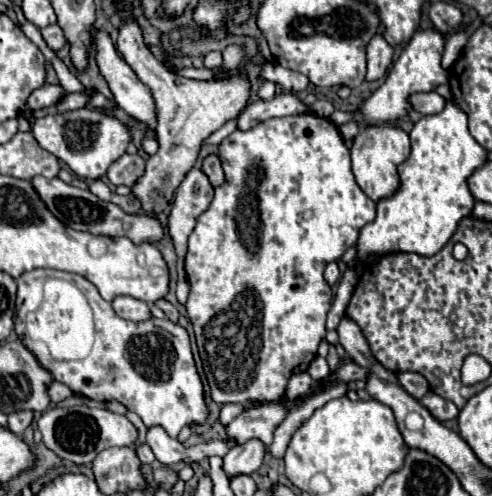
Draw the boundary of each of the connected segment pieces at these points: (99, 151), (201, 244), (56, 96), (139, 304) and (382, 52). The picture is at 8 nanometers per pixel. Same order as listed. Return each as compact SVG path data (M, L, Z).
M90 106L70 112L50 112L48 116L36 120L32 134L44 150L54 154L58 160L66 162L74 174L86 180L104 176L108 166L120 156L124 156L128 144L132 142L132 134L124 122L120 122L112 114Z
M302 112L296 116L264 120L250 130L234 130L228 138L222 140L218 156L222 160L226 182L220 188L216 188L214 200L198 216L196 226L188 238L188 252L184 258L184 268L186 268L186 276L190 284L190 294L186 300L186 310L194 326L196 344L200 350L206 378L210 382L212 398L220 404L228 404L228 402L242 404L244 400L262 400L262 398L276 400L284 396L290 376L304 372L310 366L310 362L316 358L316 350L326 336L326 314L332 306L332 288L328 286L323 276L325 266L329 262L340 259L350 246L358 242L360 230L376 218L376 202L368 200L368 196L364 196L364 192L356 184L352 168L350 168L350 150L346 148L344 138L338 132L338 126L330 118Z
M44 84L42 88L34 90L28 96L26 110L32 112L32 110L40 110L40 108L50 108L50 106L58 104L64 96L66 96L66 92L64 92L64 88L60 84Z
M118 296L114 302L112 302L112 308L114 312L124 318L124 320L134 320L134 322L142 322L142 320L148 320L152 318L150 314L150 306L142 300L136 300L136 298L130 298L130 296Z
M376 34L370 44L368 44L368 72L366 72L366 80L380 80L382 76L386 76L390 64L392 64L392 56L394 56L394 48L384 40L382 34Z

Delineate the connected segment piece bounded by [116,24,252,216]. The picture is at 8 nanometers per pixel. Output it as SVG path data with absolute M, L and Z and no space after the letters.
M126 24L124 28L120 28L120 36L116 44L122 58L136 72L140 82L152 92L156 104L158 124L154 132L160 142L160 148L154 156L148 158L144 174L132 186L132 196L140 200L144 212L158 216L162 210L168 208L176 188L180 186L188 170L194 166L202 142L212 132L216 132L224 122L236 118L242 112L242 108L250 98L252 84L248 82L248 76L242 72L244 54L240 44L230 44L222 50L222 64L218 66L218 76L210 80L182 78L166 70L164 64L158 62L152 56L152 52L146 48L142 32L136 24Z

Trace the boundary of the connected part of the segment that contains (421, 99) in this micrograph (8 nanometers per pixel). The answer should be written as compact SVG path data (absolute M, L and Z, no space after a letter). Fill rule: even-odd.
M426 92L426 94L416 94L412 96L412 106L420 114L436 114L444 108L444 98L438 92Z

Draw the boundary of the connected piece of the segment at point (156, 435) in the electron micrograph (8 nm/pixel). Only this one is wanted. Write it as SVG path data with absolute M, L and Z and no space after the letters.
M150 428L146 434L146 444L152 448L156 460L160 460L164 466L174 466L178 462L194 464L208 456L223 458L227 454L228 448L234 446L232 440L226 440L226 442L212 440L212 442L204 442L204 444L186 448L178 440L170 438L162 428Z

